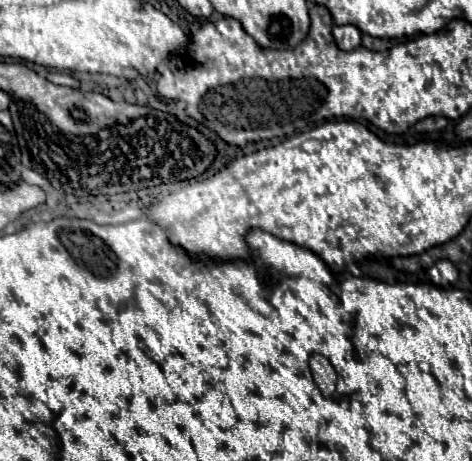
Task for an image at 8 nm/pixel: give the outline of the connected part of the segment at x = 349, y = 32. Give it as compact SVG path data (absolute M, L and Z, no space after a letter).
M353 24L333 26L333 36L341 50L355 50L361 44L361 30Z

